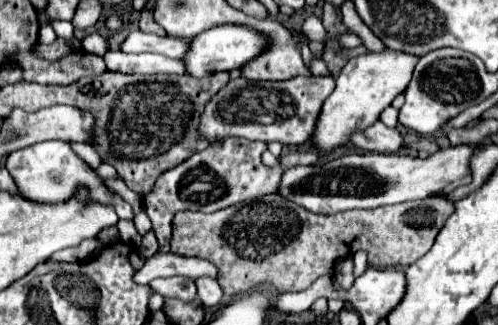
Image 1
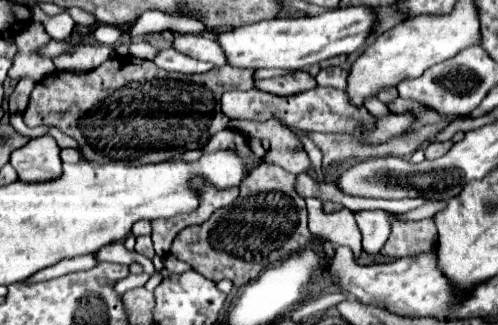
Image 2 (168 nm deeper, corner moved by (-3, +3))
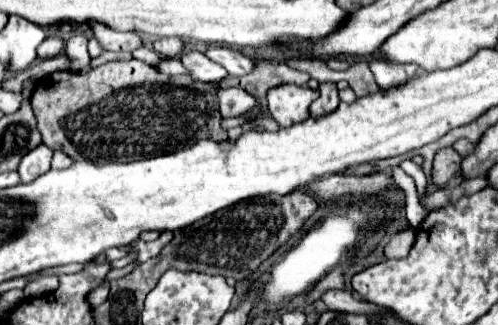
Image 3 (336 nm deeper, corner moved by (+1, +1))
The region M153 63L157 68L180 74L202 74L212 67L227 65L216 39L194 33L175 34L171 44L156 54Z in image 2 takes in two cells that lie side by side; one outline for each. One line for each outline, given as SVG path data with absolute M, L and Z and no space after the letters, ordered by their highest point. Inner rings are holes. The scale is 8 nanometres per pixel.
M175 34L174 40L169 44L181 54L187 54L195 60L210 62L213 67L227 65L222 48L214 38L207 38L202 34Z
M167 46L166 49L160 49L153 63L157 68L162 68L166 71L180 72L180 74L202 74L209 72L213 64L201 60L195 60L187 54L181 54L174 48Z

